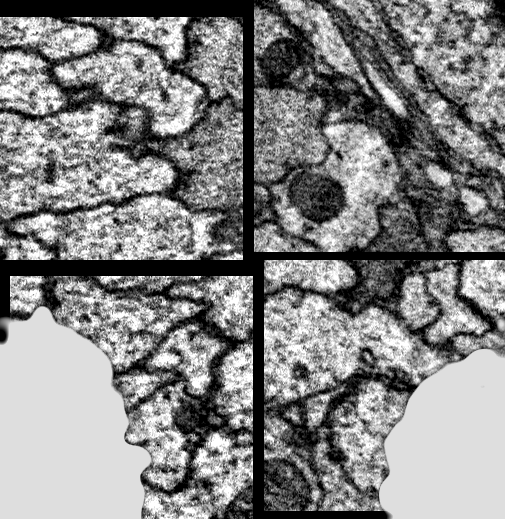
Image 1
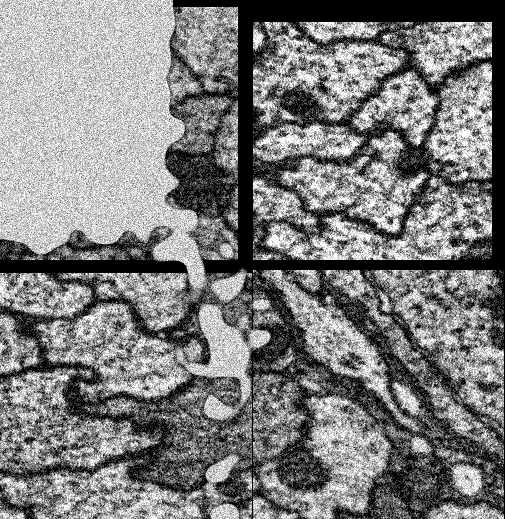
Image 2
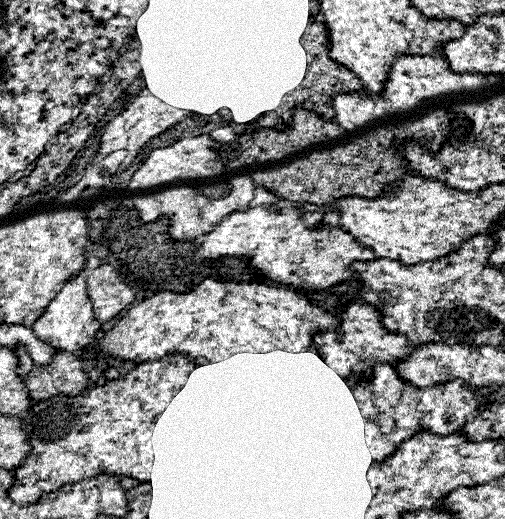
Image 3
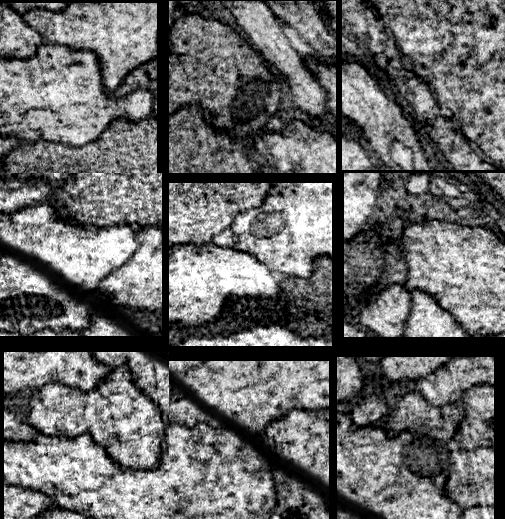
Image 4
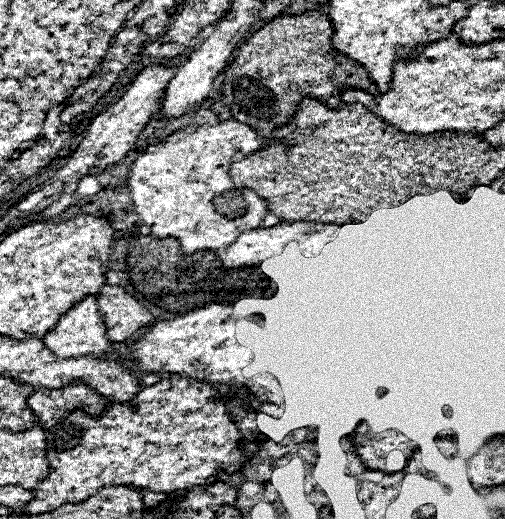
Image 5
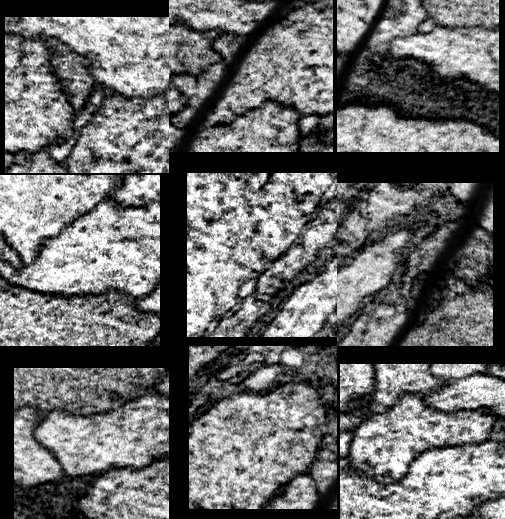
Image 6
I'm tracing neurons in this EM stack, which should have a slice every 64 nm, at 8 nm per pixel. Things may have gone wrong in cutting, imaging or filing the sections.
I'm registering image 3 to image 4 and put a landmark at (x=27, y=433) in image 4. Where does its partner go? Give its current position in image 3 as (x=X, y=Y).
(x=485, y=427)

